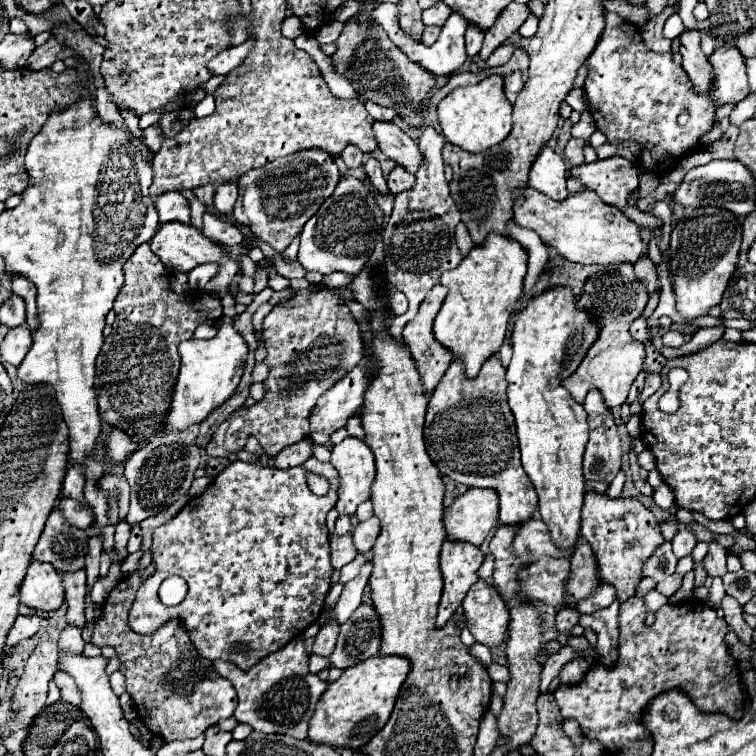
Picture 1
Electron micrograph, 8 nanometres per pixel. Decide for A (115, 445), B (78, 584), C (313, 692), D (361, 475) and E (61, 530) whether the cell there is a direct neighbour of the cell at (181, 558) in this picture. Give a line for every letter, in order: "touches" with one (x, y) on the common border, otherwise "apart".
A: apart
B: apart
C: touches (257, 659)
D: touches (338, 482)
E: apart

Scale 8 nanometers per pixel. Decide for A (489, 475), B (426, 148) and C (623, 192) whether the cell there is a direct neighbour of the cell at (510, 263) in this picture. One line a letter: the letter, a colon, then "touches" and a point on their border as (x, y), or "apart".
A: touches (479, 369)
B: touches (449, 269)
C: apart

